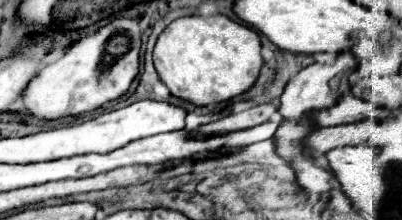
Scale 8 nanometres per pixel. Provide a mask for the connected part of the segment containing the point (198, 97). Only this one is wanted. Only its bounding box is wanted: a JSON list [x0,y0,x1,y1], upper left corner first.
[153,16,263,106]

